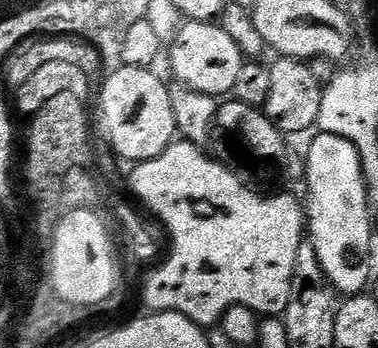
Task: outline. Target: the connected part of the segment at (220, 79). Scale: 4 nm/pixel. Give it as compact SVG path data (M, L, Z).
M188 22L176 32L172 48L172 72L185 85L185 89L200 92L202 95L208 95L215 98L224 98L229 95L232 87L235 89L241 83L240 75L244 72L246 57L239 48L237 42L226 34L226 30L220 27L216 22Z

